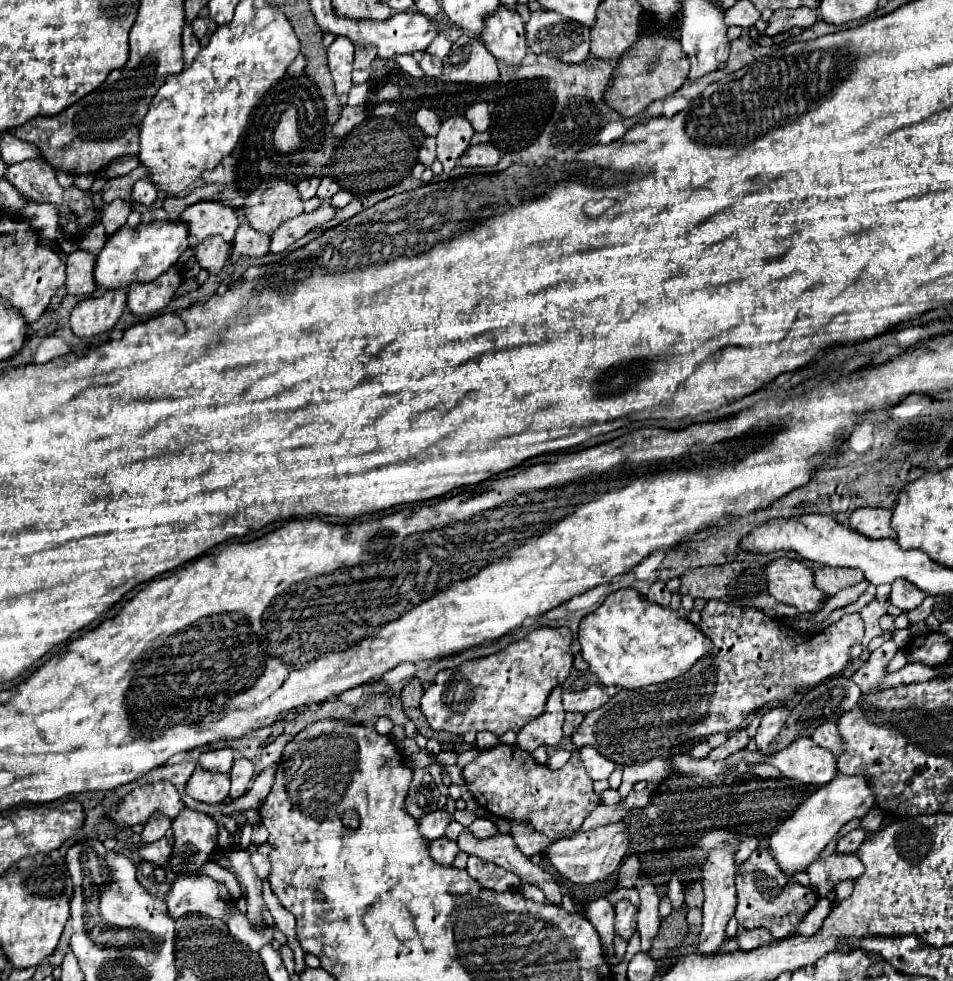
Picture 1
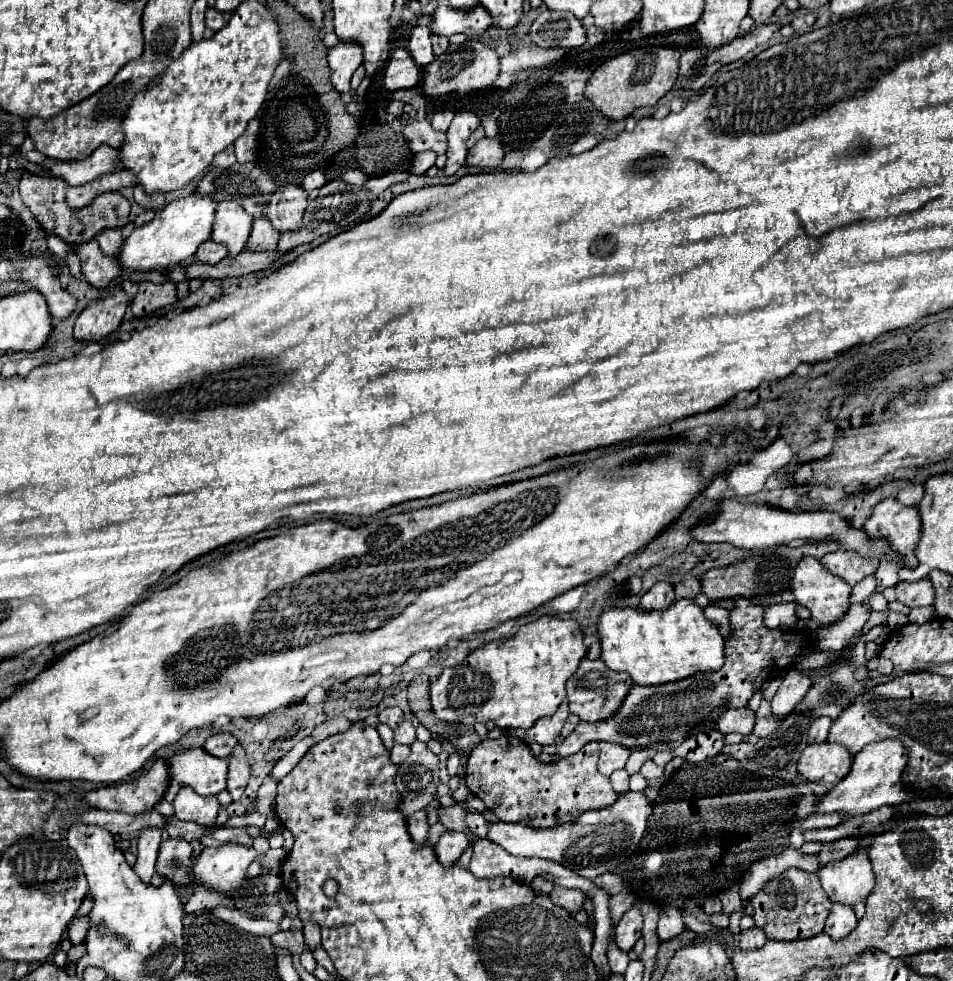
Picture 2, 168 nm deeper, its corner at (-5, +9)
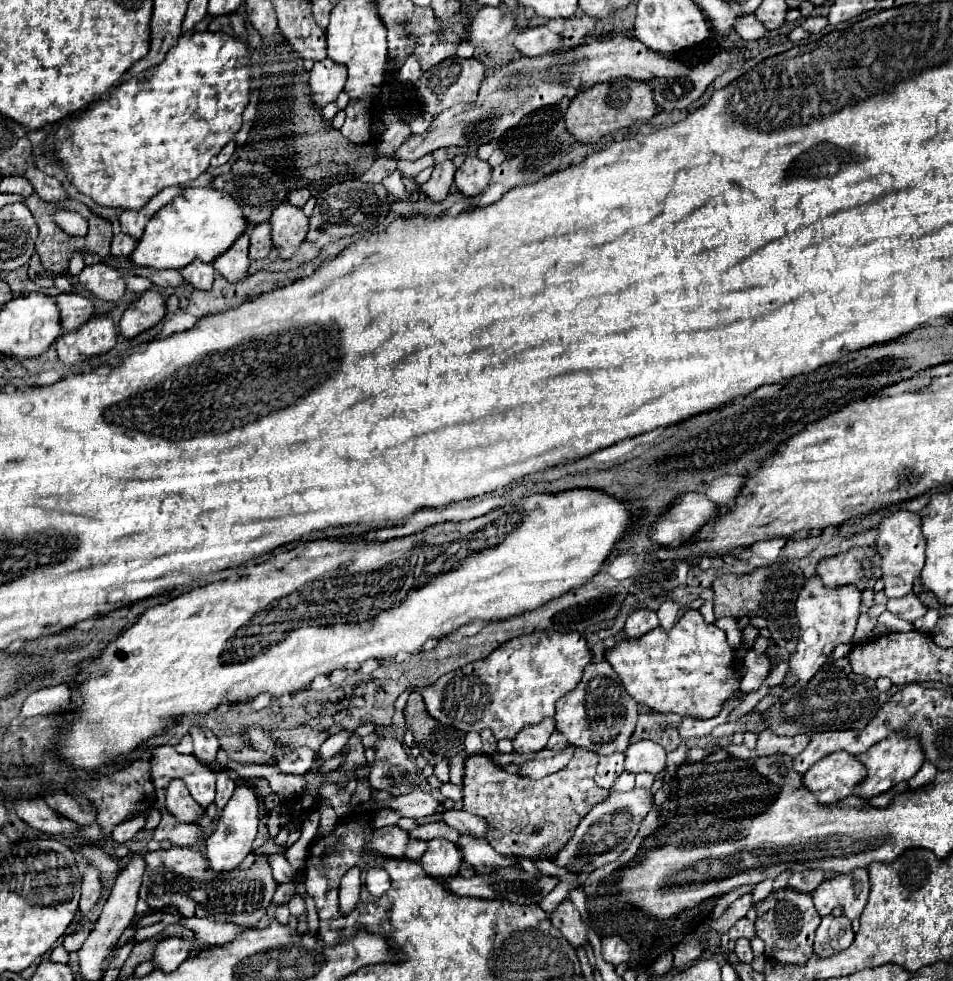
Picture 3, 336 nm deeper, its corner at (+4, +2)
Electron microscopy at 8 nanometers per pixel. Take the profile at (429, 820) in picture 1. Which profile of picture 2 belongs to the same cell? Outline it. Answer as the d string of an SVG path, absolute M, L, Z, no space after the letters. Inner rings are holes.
M426 809L422 811L416 811L412 813L408 819L408 831L410 831L410 837L418 843L426 843L426 837L428 837L428 831L430 831L430 823L428 823L428 817L426 817Z

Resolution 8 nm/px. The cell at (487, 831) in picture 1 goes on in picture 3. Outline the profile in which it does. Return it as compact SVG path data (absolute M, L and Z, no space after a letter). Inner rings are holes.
M421 822L409 832L411 840L433 840L433 838L445 838L451 842L457 842L459 832L455 828L449 828L445 822Z

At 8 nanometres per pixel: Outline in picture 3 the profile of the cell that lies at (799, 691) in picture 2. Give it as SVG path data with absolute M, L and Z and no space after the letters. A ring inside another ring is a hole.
M809 578L797 598L797 620L799 620L799 642L797 648L791 652L789 658L789 674L799 676L795 688L807 684L813 674L829 660L833 648L837 644L849 644L855 634L857 618L861 614L861 590L853 586L841 588L827 588L823 586L821 578Z

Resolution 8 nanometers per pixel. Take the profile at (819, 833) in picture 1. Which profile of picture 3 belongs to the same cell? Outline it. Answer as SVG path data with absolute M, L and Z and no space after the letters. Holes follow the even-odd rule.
M905 730L891 732L885 740L873 744L867 752L863 752L857 758L867 768L867 778L855 788L855 794L861 796L861 798L879 796L879 794L891 790L893 786L897 786L899 782L905 782L905 780L913 778L919 772L919 768L923 766L923 762L925 762L925 754L921 752L921 742L917 740L917 736L913 736L913 734L905 732Z

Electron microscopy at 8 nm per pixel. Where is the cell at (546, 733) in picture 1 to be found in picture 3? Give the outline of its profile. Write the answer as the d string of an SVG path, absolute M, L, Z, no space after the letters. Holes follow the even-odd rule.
M545 718L539 724L529 724L529 726L521 728L519 736L513 740L513 752L525 754L525 756L539 752L547 746L547 740L553 732L555 732L555 720L553 718Z

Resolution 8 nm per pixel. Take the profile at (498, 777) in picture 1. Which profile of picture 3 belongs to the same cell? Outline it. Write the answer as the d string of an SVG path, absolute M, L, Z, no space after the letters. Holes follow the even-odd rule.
M575 748L569 764L541 780L529 780L515 774L503 772L491 756L473 754L465 762L465 780L463 780L463 810L475 816L481 816L487 822L487 840L493 848L505 856L521 856L521 858L553 858L561 848L565 848L569 836L573 836L573 828L577 828L579 820L601 800L609 796L609 790L599 788L593 780L599 756L595 752Z

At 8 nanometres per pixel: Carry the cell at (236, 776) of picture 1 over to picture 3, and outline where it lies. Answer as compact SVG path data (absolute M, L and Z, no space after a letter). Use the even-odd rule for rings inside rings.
M227 772L217 774L217 796L215 796L215 806L217 810L223 810L225 804L229 802L231 794L235 790L235 780Z

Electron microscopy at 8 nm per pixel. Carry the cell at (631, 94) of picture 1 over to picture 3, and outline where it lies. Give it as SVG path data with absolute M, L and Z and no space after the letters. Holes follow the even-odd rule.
M615 80L605 84L595 84L593 88L577 94L565 112L565 128L573 134L579 144L595 144L605 134L617 132L621 128L633 126L637 120L651 120L657 114L657 106L653 104L653 92L647 84L635 80Z

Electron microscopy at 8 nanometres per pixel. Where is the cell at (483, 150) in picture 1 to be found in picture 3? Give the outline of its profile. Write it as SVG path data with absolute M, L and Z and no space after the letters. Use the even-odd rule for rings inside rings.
M467 156L463 166L455 172L455 184L457 190L463 196L477 196L481 194L491 178L491 166L477 158L477 156Z

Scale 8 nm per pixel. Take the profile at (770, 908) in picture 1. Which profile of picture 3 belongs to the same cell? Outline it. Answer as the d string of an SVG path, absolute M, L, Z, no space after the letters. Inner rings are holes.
M785 888L775 896L759 902L755 908L759 914L755 920L755 928L757 936L765 942L767 958L777 960L779 964L805 964L813 954L813 938L821 922L811 896Z

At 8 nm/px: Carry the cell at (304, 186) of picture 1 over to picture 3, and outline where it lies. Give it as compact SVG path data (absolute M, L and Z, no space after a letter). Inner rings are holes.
M301 188L301 190L291 190L287 200L289 200L295 208L303 208L303 206L305 206L305 202L309 200L309 196L311 196L311 194L309 194L309 190L307 190L307 188Z

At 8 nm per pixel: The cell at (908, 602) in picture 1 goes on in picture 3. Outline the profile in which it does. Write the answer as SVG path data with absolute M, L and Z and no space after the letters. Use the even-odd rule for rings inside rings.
M907 594L903 598L891 598L887 602L887 610L907 622L915 622L927 614L927 606L923 606L923 602L915 594Z

